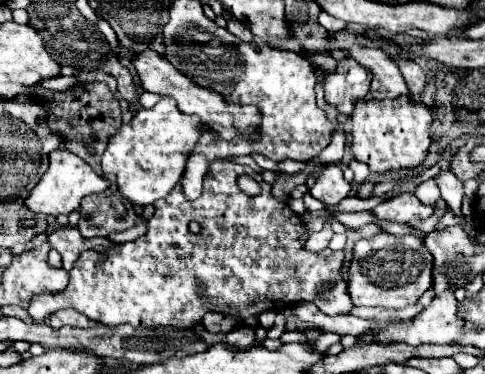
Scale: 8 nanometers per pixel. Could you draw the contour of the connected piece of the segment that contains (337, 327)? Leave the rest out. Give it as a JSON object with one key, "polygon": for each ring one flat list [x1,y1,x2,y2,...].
{"polygon":[[313,305,313,327,325,331,325,333,339,333,339,335,361,335,375,327,375,321,363,321,351,315,337,315,337,317,327,317]]}

